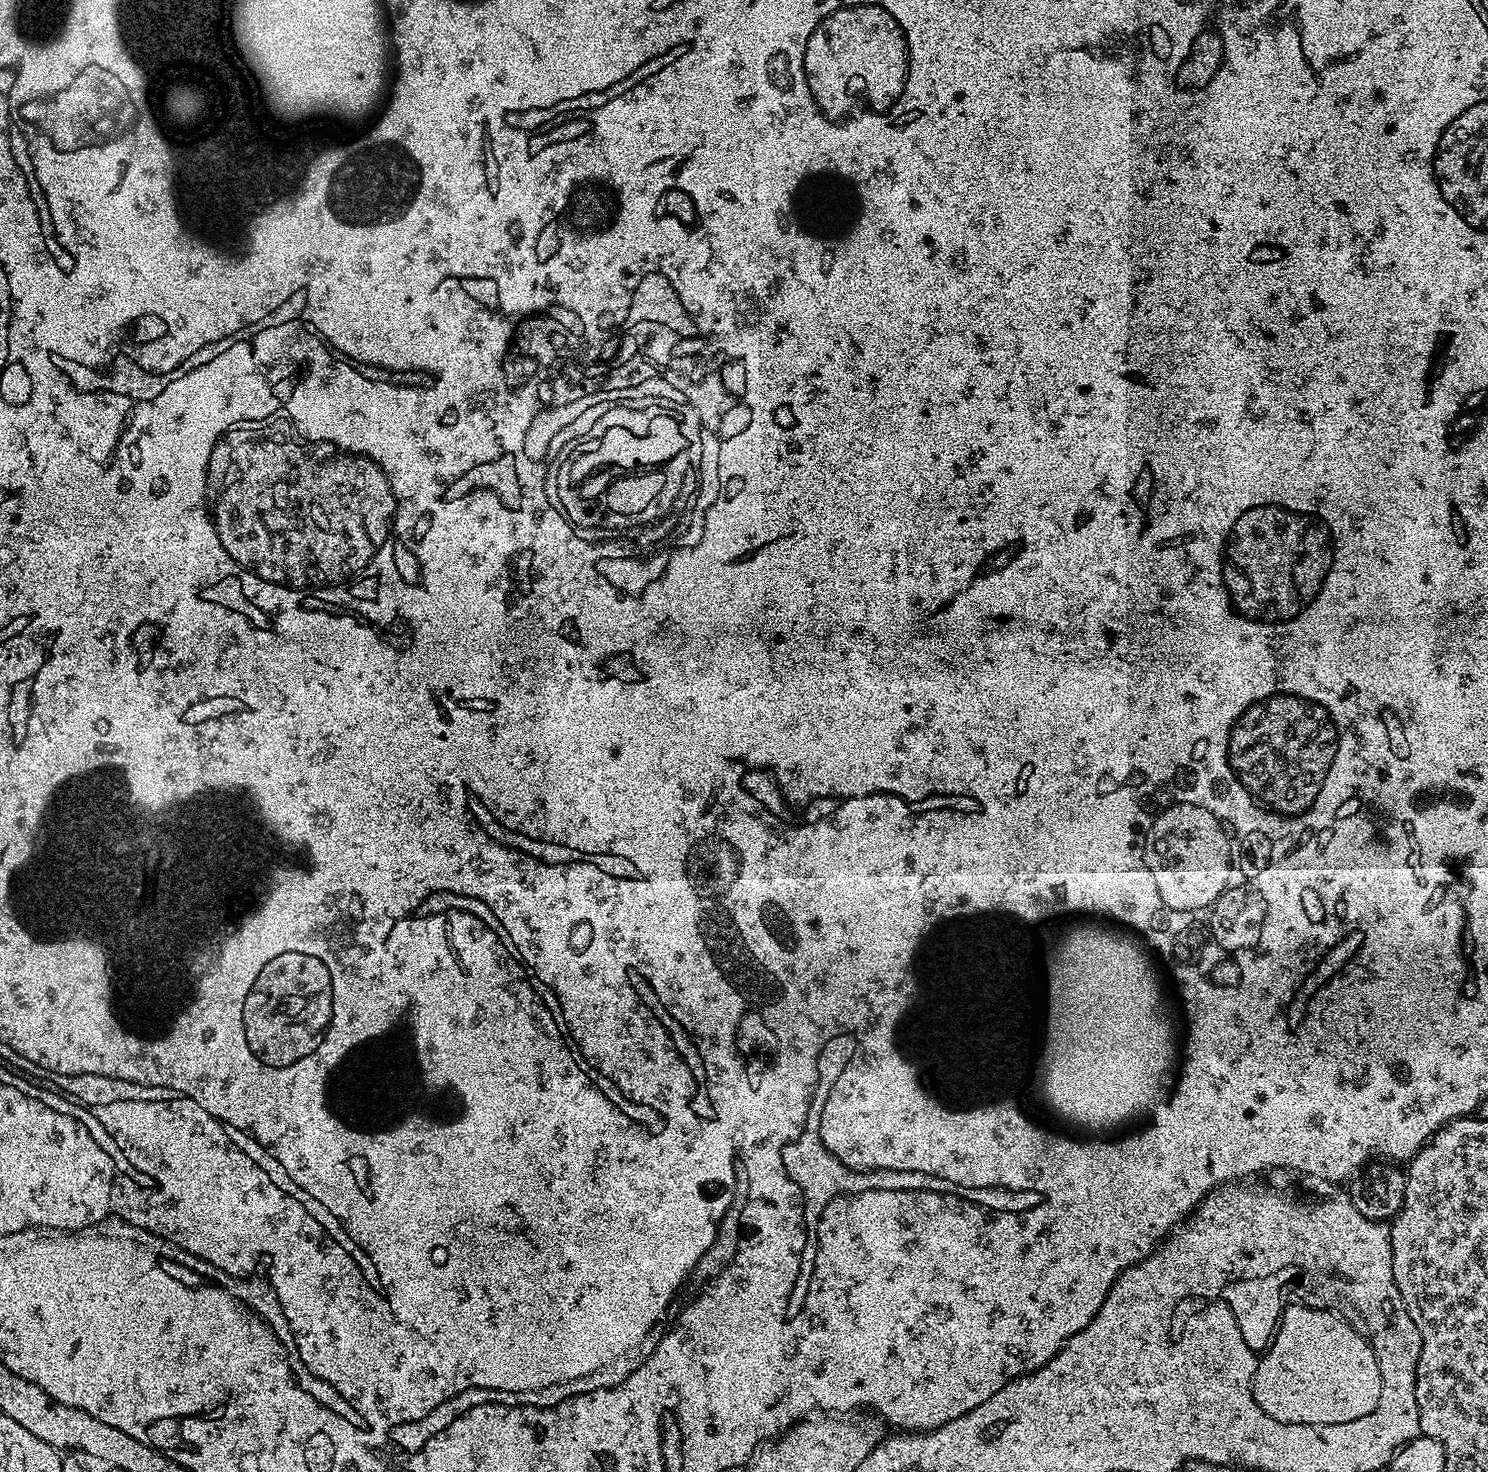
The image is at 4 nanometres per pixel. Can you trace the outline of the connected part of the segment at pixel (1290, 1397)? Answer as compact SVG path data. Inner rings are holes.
M1294 1308L1286 1314L1286 1326L1280 1328L1280 1338L1278 1346L1276 1344L1262 1344L1262 1346L1250 1346L1246 1340L1241 1340L1252 1355L1253 1369L1249 1375L1249 1396L1252 1398L1252 1404L1256 1405L1257 1411L1261 1412L1264 1420L1272 1420L1273 1424L1280 1424L1281 1427L1321 1427L1323 1425L1342 1425L1346 1422L1357 1421L1358 1418L1365 1417L1377 1408L1378 1400L1381 1397L1381 1370L1378 1368L1377 1359L1371 1344L1367 1337L1361 1332L1357 1332L1340 1317L1330 1313L1326 1308Z

